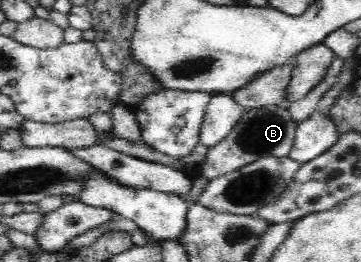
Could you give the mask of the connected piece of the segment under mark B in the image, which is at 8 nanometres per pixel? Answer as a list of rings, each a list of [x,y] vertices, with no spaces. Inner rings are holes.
[[[270,104],[249,108],[224,142],[209,147],[207,159],[198,164],[196,172],[192,175],[202,174],[212,181],[220,175],[238,171],[250,163],[255,163],[265,156],[287,157],[295,143],[297,124],[292,120],[286,106]]]

